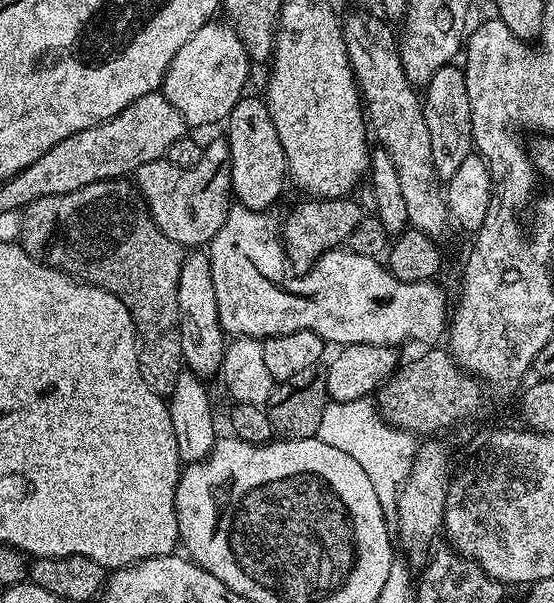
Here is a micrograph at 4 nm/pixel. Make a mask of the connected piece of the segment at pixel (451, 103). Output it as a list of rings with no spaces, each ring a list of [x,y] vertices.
[[[456,65],[438,69],[434,77],[426,85],[423,92],[424,116],[426,129],[430,129],[430,149],[434,152],[434,167],[441,180],[447,181],[458,173],[458,165],[473,154],[474,144],[471,129],[471,105],[466,89],[466,77],[463,70]]]

